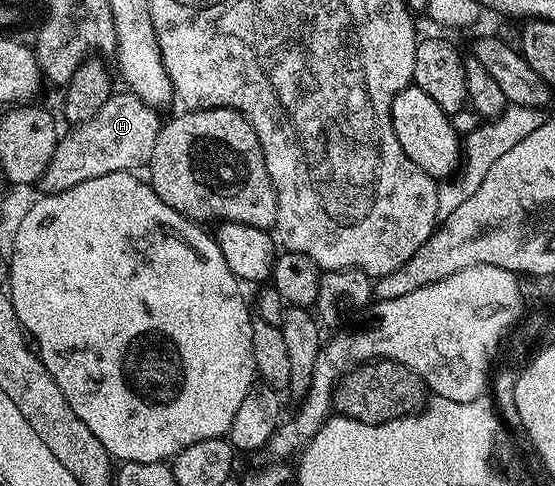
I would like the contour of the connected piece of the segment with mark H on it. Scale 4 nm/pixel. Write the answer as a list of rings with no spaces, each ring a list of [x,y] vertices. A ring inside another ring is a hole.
[[[128,92],[110,93],[107,104],[103,104],[103,108],[91,120],[74,125],[69,135],[62,137],[57,143],[55,152],[51,156],[51,164],[47,164],[47,172],[43,172],[39,183],[40,189],[43,188],[44,193],[58,194],[60,190],[67,190],[69,187],[79,184],[83,180],[91,180],[95,176],[107,176],[111,172],[119,172],[127,170],[137,172],[148,167],[151,160],[151,152],[154,151],[156,137],[162,128],[163,118],[160,117],[158,111],[147,105],[139,96]]]

